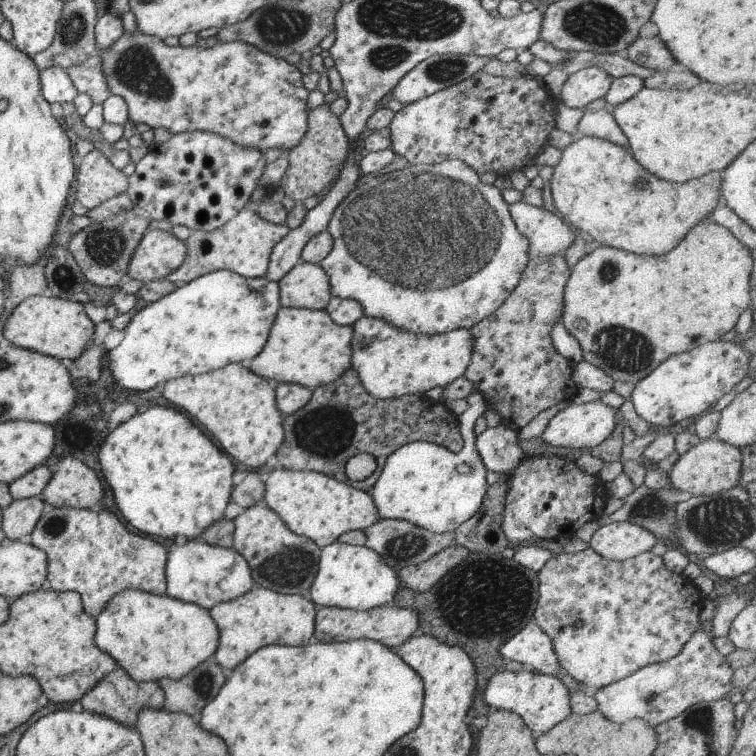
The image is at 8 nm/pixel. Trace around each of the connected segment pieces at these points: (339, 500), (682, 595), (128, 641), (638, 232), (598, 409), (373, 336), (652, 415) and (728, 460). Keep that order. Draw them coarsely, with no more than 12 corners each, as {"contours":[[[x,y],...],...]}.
{"contours":[[[265,470],[263,502],[320,549],[379,520],[369,491]],[[650,551],[537,572],[535,621],[589,692],[673,658],[704,596]],[[124,590],[94,643],[135,682],[179,680],[213,658],[208,610]],[[576,136],[555,210],[601,245],[665,254],[722,203],[717,172],[647,176],[628,149]],[[600,399],[555,413],[539,438],[587,451],[619,421]],[[383,317],[351,326],[350,368],[375,398],[463,376],[470,328],[412,333]],[[731,341],[703,344],[634,384],[653,427],[698,418],[744,378]],[[711,437],[679,455],[670,486],[693,496],[740,484],[741,450]]]}

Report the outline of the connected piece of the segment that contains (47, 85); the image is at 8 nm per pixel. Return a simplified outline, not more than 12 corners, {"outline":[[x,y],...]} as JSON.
{"outline":[[59,67],[38,71],[43,98],[67,104],[78,95]]}

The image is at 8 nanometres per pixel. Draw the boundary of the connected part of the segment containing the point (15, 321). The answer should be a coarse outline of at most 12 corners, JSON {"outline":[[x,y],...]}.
{"outline":[[35,295],[5,318],[7,343],[75,360],[93,336],[82,303]]}

